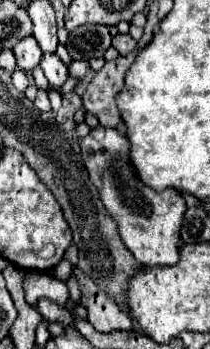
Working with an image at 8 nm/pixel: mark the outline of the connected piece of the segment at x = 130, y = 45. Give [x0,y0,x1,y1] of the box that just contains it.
[112,35,136,55]

